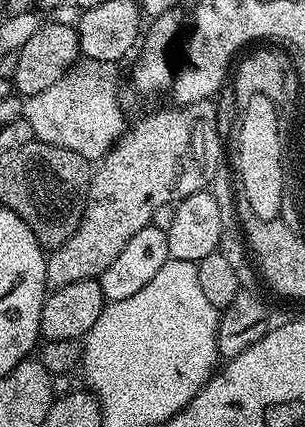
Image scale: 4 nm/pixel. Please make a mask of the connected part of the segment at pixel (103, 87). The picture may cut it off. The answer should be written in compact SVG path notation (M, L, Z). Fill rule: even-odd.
M81 57L65 73L61 80L55 82L47 90L28 96L23 102L23 119L29 121L38 142L57 145L58 148L70 149L88 159L88 162L102 160L125 129L123 111L117 95L119 85L118 64L109 61L98 61Z

